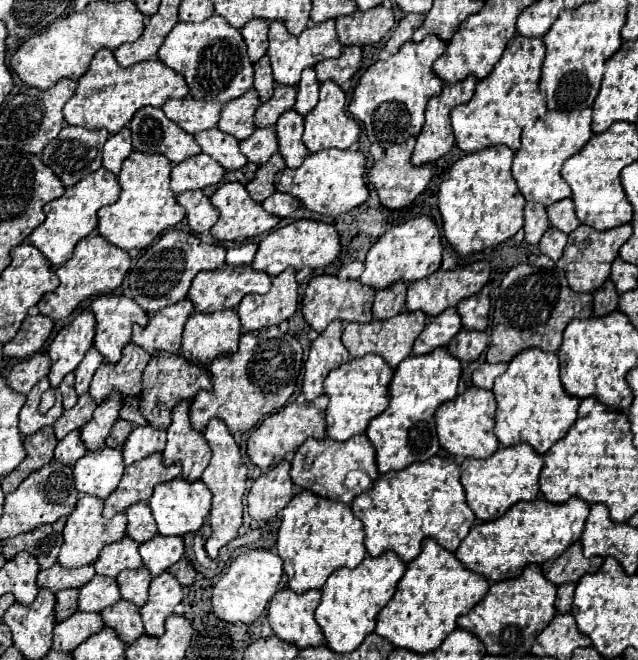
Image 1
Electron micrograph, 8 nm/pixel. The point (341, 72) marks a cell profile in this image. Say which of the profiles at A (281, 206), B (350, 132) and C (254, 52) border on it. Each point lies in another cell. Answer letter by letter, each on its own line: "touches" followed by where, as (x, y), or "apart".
A: apart
B: touches (332, 82)
C: apart

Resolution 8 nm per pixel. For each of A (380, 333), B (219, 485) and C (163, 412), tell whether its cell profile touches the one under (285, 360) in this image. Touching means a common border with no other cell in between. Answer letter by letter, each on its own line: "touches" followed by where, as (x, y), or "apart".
A: apart
B: touches (222, 422)
C: touches (205, 389)

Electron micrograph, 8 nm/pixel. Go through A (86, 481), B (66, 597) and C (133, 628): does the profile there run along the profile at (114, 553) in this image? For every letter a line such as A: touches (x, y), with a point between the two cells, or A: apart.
A: apart
B: apart
C: apart

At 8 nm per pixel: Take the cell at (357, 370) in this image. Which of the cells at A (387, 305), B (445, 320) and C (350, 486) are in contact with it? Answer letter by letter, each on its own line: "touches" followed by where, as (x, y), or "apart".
A: apart
B: apart
C: touches (346, 439)

